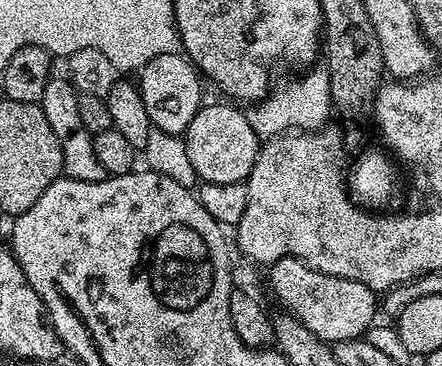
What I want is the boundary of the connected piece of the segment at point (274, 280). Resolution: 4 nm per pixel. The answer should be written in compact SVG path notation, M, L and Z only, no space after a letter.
M281 257L269 266L268 273L270 289L282 304L279 306L300 319L300 323L304 323L304 327L308 327L308 331L312 331L321 341L333 343L362 337L365 329L373 323L378 309L380 313L380 297L375 290L356 279L316 271L295 257Z

